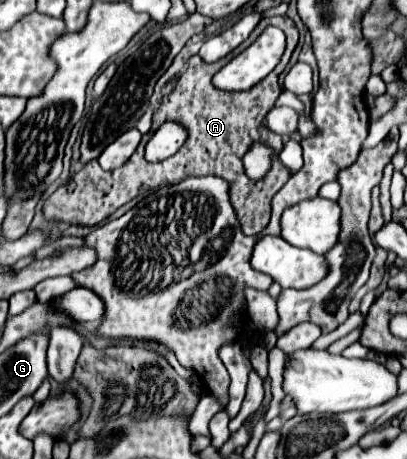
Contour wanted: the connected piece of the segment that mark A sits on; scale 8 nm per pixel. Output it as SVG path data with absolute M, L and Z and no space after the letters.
M287 16L263 18L263 26L267 28L269 24L281 28L285 32L287 46L285 46L285 54L283 54L281 62L277 64L277 68L273 68L273 72L269 72L267 78L263 78L253 90L239 90L239 92L217 90L211 82L211 76L217 74L217 64L207 64L199 56L191 56L187 60L185 72L177 80L177 86L173 88L171 94L167 94L163 98L161 106L153 114L153 128L151 128L151 132L155 132L165 122L177 122L189 134L189 126L191 126L191 134L187 136L185 144L179 148L179 152L173 154L171 158L165 158L163 162L155 162L155 164L147 162L143 156L143 148L151 136L151 132L149 132L143 136L139 148L133 152L133 156L121 168L105 172L97 160L85 164L67 184L59 186L45 200L45 206L43 206L45 218L65 220L69 224L79 224L79 226L95 226L101 220L109 218L117 208L121 208L123 204L127 204L129 200L133 200L135 196L139 196L147 190L177 184L189 176L213 174L213 176L225 178L231 184L231 190L229 190L231 204L239 216L243 232L259 234L269 224L273 194L277 194L277 190L291 178L291 174L289 174L289 168L285 168L281 162L275 162L265 180L253 182L243 172L241 158L249 150L249 146L257 140L265 140L265 144L269 144L269 146L283 146L282 137L268 128L263 128L261 122L263 122L265 114L273 108L277 96L281 94L277 76L287 66L295 46L297 46L297 38L299 38L299 32L297 32L293 20Z

